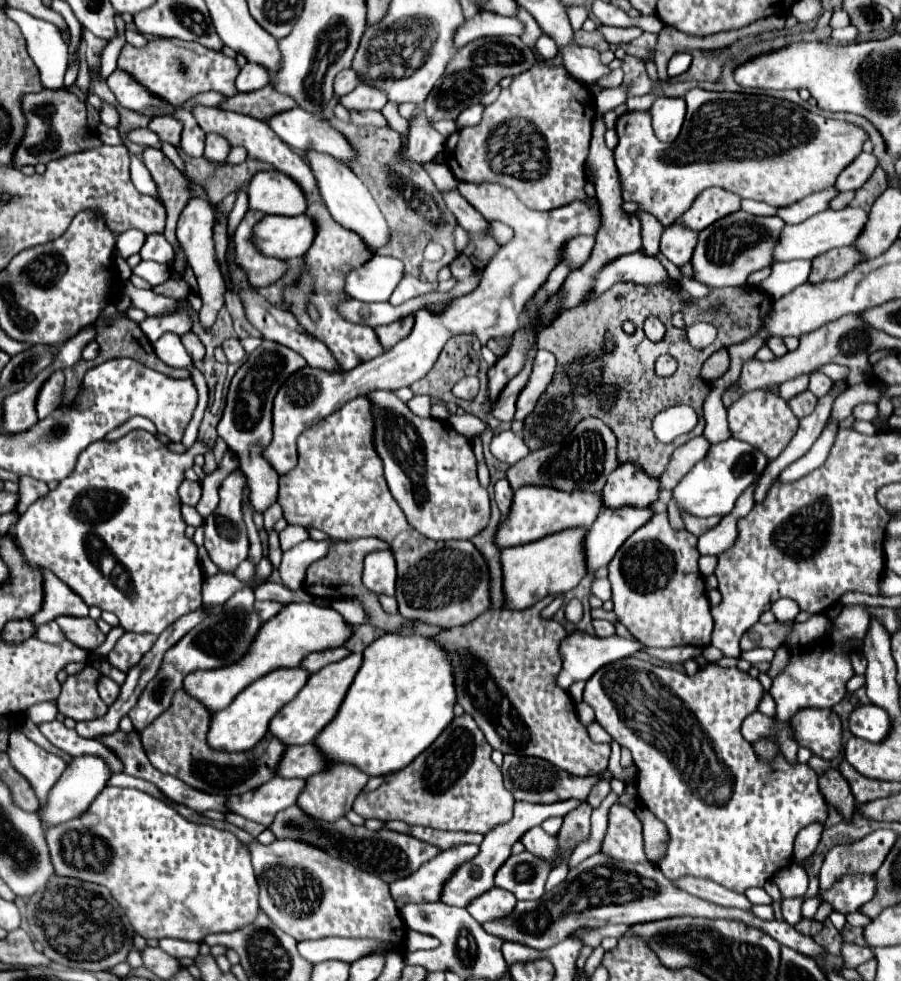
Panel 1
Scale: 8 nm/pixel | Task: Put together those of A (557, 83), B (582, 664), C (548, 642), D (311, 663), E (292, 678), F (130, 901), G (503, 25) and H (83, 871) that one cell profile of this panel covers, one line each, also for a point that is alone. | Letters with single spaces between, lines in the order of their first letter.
A
B
C
D
E
F H
G

